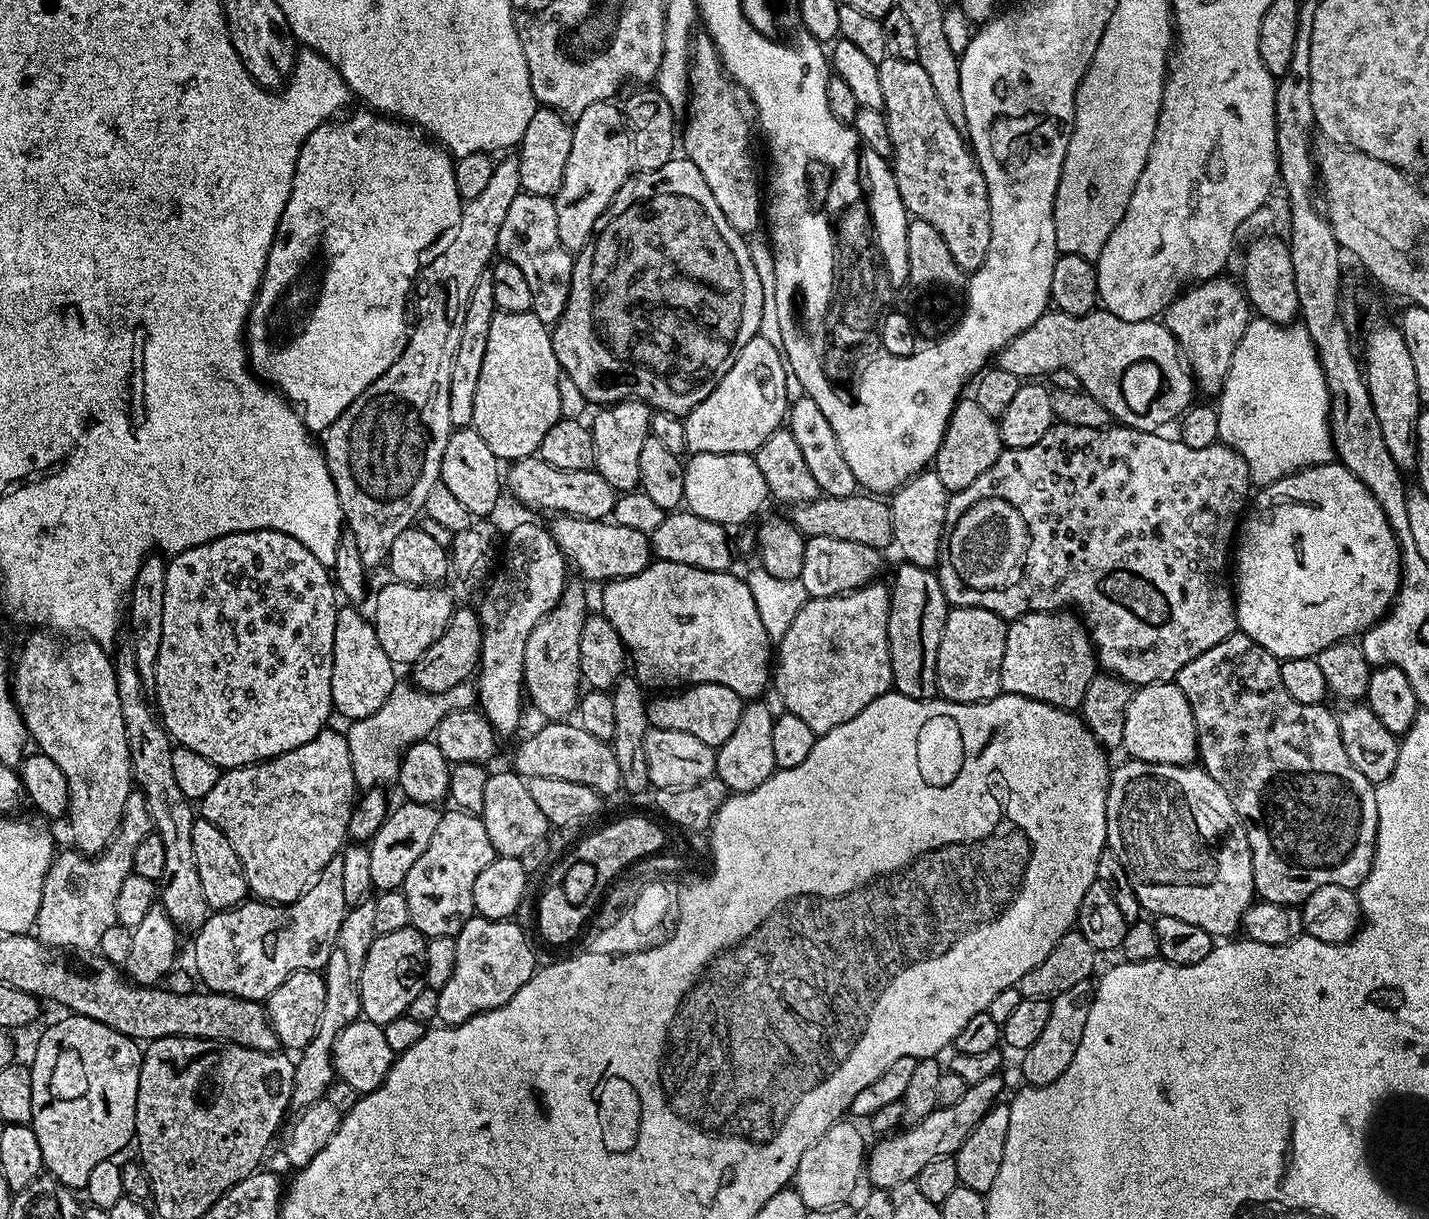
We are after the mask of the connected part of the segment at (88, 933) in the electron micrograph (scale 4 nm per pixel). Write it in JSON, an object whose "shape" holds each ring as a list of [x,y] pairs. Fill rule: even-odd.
{"shape":[[[133,790],[126,798],[122,822],[108,845],[96,856],[85,856],[75,850],[57,851],[52,857],[46,878],[42,882],[42,898],[34,925],[34,935],[41,945],[53,950],[67,950],[72,954],[92,954],[111,928],[117,927],[116,907],[122,882],[132,875],[134,849],[146,834],[154,831],[146,798]]]}

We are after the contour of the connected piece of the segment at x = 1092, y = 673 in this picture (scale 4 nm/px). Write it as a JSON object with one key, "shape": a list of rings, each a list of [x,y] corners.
{"shape":[[[1068,610],[1027,612],[1008,624],[1006,654],[1002,654],[1003,691],[1041,700],[1056,708],[1076,710],[1086,694],[1086,686],[1096,675],[1096,650],[1079,615]]]}

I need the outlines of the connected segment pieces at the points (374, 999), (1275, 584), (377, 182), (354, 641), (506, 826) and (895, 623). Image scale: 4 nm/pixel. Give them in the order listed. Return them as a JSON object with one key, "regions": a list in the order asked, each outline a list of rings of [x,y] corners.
{"regions":[[[[414,927],[394,930],[394,934],[382,934],[370,946],[370,954],[366,954],[366,966],[362,966],[362,1016],[363,1019],[383,1026],[386,1022],[394,1022],[394,1018],[407,1013],[410,1002],[418,998],[425,988],[426,946],[428,940]]],[[[1339,462],[1315,464],[1312,468],[1301,468],[1300,471],[1293,472],[1290,476],[1283,476],[1281,480],[1276,480],[1273,484],[1261,487],[1259,491],[1255,493],[1254,499],[1251,501],[1250,507],[1247,509],[1246,517],[1247,516],[1248,521],[1246,521],[1245,524],[1243,521],[1243,523],[1239,525],[1238,543],[1234,548],[1234,599],[1236,602],[1236,623],[1239,631],[1245,632],[1250,638],[1254,638],[1254,642],[1258,642],[1258,646],[1265,648],[1268,653],[1275,656],[1277,660],[1281,661],[1289,660],[1290,658],[1306,658],[1307,656],[1315,658],[1315,656],[1317,656],[1317,654],[1322,650],[1326,650],[1326,646],[1334,646],[1340,640],[1359,637],[1367,628],[1373,628],[1379,620],[1383,620],[1384,617],[1388,615],[1392,605],[1396,602],[1396,591],[1400,589],[1400,543],[1397,542],[1394,530],[1390,526],[1390,522],[1386,518],[1386,514],[1382,510],[1382,506],[1372,496],[1371,490],[1362,483],[1361,480],[1354,478],[1354,474],[1350,474],[1350,470],[1346,470],[1343,464]]],[[[371,110],[363,111],[356,112],[345,120],[333,118],[327,124],[315,128],[306,138],[298,154],[290,198],[282,210],[276,237],[270,246],[270,254],[266,258],[264,277],[260,280],[256,301],[248,312],[246,347],[251,367],[257,377],[263,378],[269,385],[279,389],[284,399],[299,409],[303,415],[304,424],[313,434],[320,434],[327,430],[346,411],[350,402],[354,402],[354,398],[358,398],[358,394],[362,394],[378,377],[386,374],[386,370],[390,370],[390,366],[394,366],[394,362],[402,354],[406,339],[404,307],[408,304],[408,291],[412,288],[412,279],[420,268],[420,255],[440,235],[443,237],[445,233],[455,228],[462,207],[462,199],[455,181],[455,163],[443,144],[433,142],[411,122]]],[[[350,604],[341,605],[336,611],[334,626],[331,700],[333,711],[348,722],[374,714],[386,702],[391,690],[398,683],[396,666],[382,648],[375,625],[357,610],[357,607]]],[[[514,770],[507,771],[489,773],[480,817],[497,855],[521,859],[535,842],[549,835],[547,832],[550,831],[550,825],[531,797],[527,781]]],[[[907,562],[901,565],[896,577],[890,580],[888,602],[892,686],[906,698],[930,700],[937,695],[938,642],[942,642],[942,630],[946,626],[950,605],[933,569]]]]}

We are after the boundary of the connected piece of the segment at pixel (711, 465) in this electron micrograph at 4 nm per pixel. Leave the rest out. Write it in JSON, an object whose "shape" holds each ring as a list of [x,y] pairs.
{"shape":[[[693,452],[687,457],[684,466],[684,504],[687,511],[698,514],[698,518],[706,518],[710,522],[718,522],[725,526],[744,524],[752,520],[760,512],[770,497],[766,478],[762,478],[762,470],[758,470],[755,455],[742,454],[706,454]]]}

